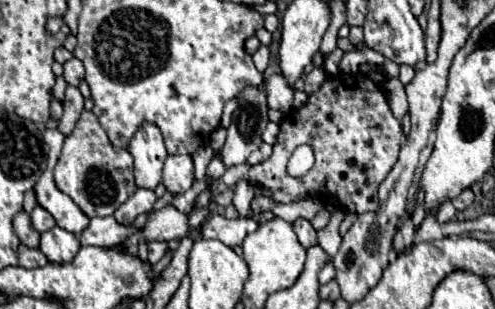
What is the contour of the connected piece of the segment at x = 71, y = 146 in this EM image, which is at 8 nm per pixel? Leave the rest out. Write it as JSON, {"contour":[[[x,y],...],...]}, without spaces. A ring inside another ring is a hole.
{"contour":[[[83,110],[75,130],[65,138],[55,166],[55,186],[67,194],[89,218],[111,216],[137,188],[133,182],[133,156],[123,148],[115,148],[95,114]]]}

